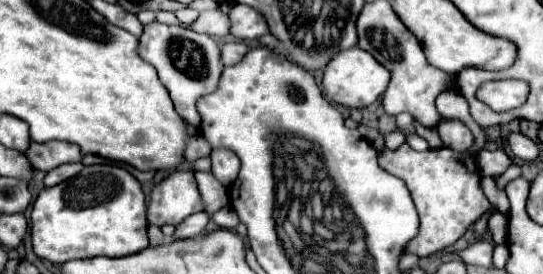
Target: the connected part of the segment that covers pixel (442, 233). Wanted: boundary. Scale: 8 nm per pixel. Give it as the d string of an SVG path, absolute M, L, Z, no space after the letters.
M447 90L440 93L435 101L436 108L443 118L457 118L469 127L476 137L476 143L470 151L456 153L452 149L442 147L442 149L428 149L420 153L420 151L414 151L408 143L402 143L396 151L390 151L388 147L382 147L378 151L380 167L404 179L412 193L416 211L420 215L420 233L404 247L404 251L414 253L418 257L428 257L432 253L438 253L454 245L466 233L466 229L490 209L490 201L482 193L480 171L476 171L476 163L474 163L476 161L474 157L484 147L486 139L480 125L476 125L473 120L465 99L455 92L458 91Z

